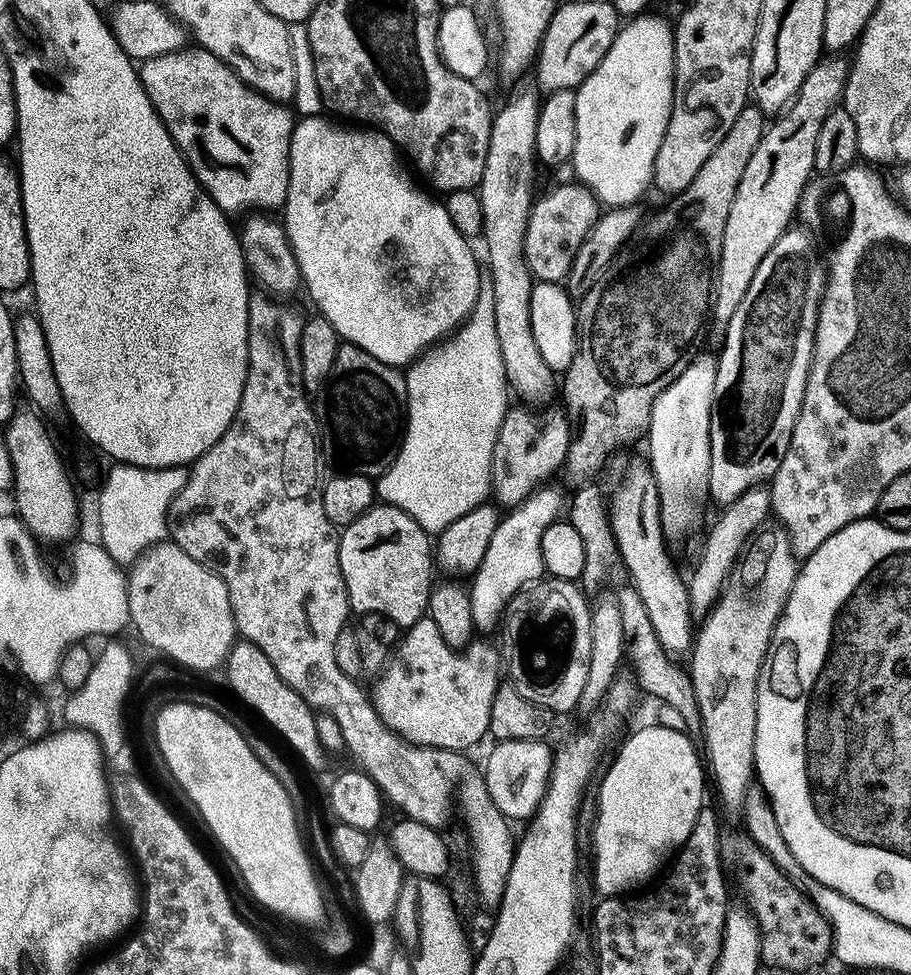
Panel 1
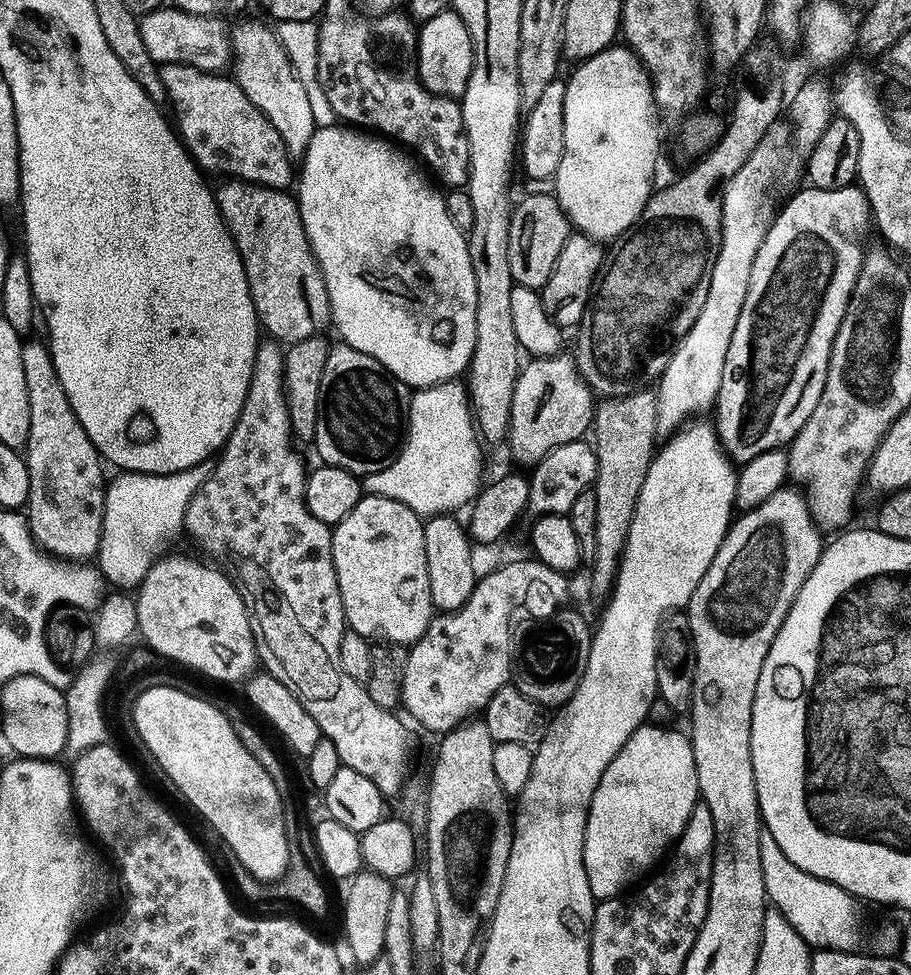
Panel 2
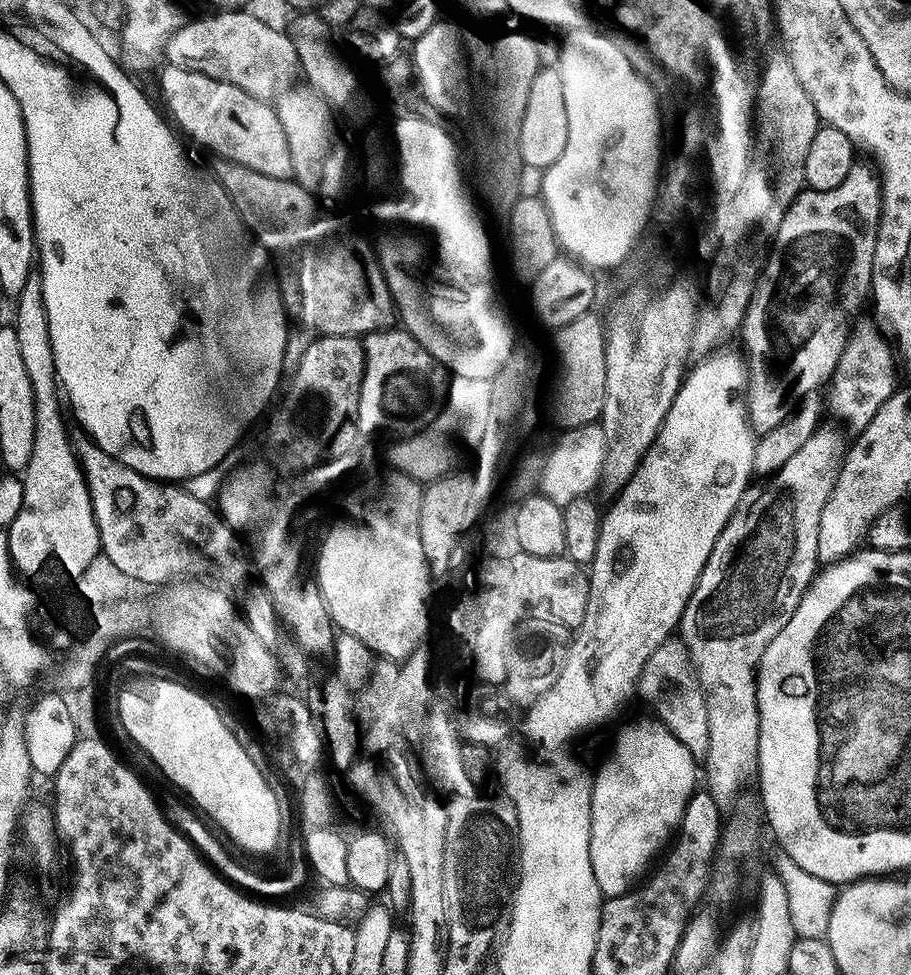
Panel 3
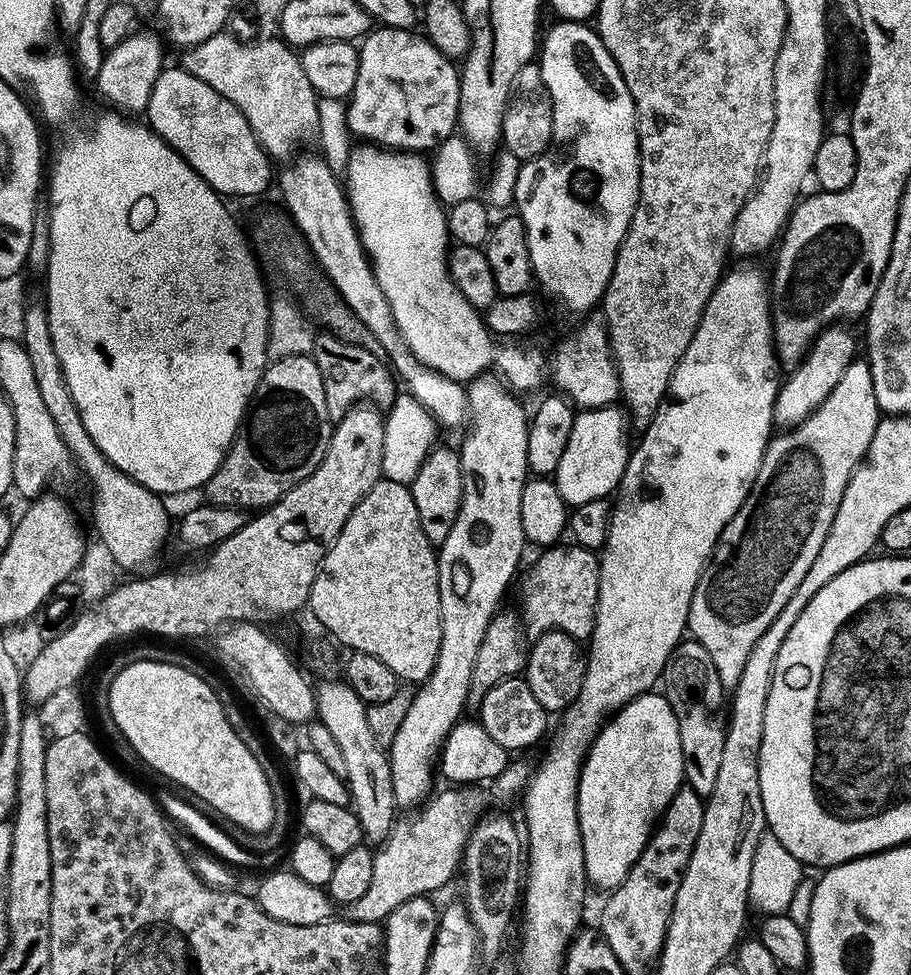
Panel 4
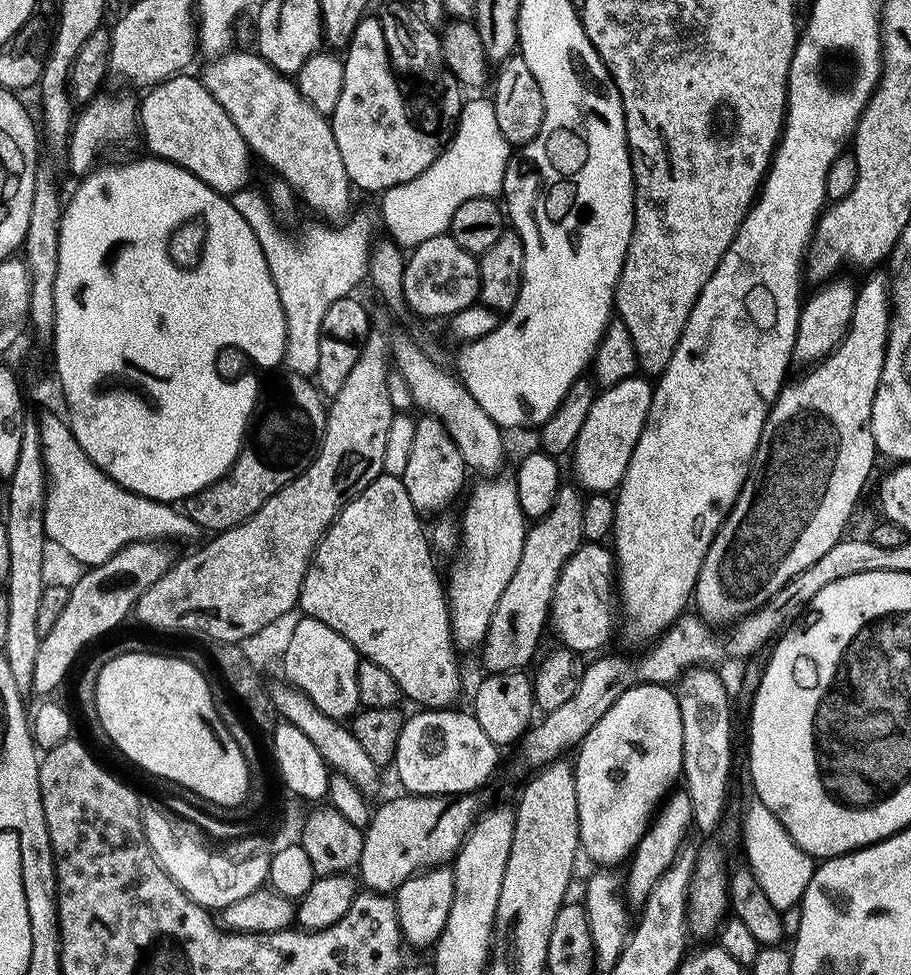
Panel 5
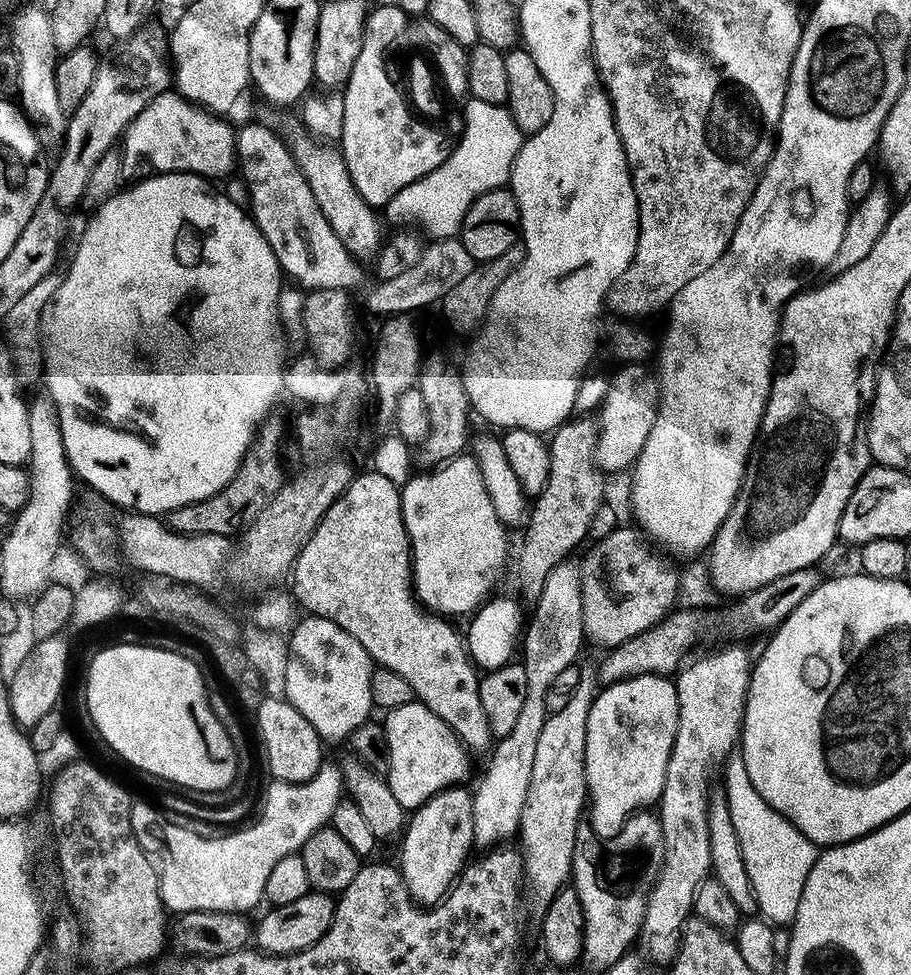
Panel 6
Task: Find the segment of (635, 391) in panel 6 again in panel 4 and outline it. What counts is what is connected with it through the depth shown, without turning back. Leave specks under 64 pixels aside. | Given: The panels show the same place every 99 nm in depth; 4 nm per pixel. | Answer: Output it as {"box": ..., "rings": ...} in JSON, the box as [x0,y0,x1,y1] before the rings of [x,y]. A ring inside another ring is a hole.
{"box":[554,406,630,507],"rings":[[[605,406],[577,413],[565,453],[554,473],[559,493],[569,507],[611,497],[619,489],[630,455],[630,440],[628,444],[628,432],[624,429],[625,413],[621,412],[616,406]]]}

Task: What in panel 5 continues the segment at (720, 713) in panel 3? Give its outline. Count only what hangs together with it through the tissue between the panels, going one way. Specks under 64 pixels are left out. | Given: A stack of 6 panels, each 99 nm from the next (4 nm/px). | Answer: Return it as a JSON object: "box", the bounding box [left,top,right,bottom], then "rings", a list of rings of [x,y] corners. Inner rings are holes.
{"box":[694,276,889,626],"rings":[[[872,276],[864,285],[862,283],[859,285],[852,321],[848,327],[847,334],[842,338],[842,342],[836,345],[836,349],[824,357],[823,360],[811,365],[805,371],[808,372],[805,376],[800,376],[797,380],[789,379],[784,387],[781,388],[780,393],[776,395],[775,402],[772,403],[771,408],[768,410],[768,417],[764,423],[756,453],[752,455],[752,462],[748,466],[748,476],[740,487],[740,493],[734,502],[734,506],[728,511],[728,517],[724,519],[724,525],[718,530],[718,534],[702,562],[702,570],[698,574],[698,582],[694,593],[694,608],[696,604],[697,609],[695,608],[695,611],[709,624],[713,626],[719,626],[719,624],[731,626],[742,617],[758,611],[771,596],[778,594],[778,590],[782,590],[782,586],[786,586],[786,582],[790,582],[790,578],[802,574],[802,570],[806,570],[806,566],[814,566],[814,562],[818,562],[818,558],[822,558],[822,554],[826,554],[826,550],[830,550],[830,546],[834,546],[845,535],[844,527],[847,526],[848,519],[851,518],[852,511],[855,510],[856,503],[859,502],[860,495],[864,492],[864,483],[867,482],[868,475],[872,472],[872,467],[875,466],[876,460],[878,461],[874,434],[870,430],[870,414],[872,413],[874,394],[878,390],[878,382],[882,374],[884,352],[888,349],[889,323],[889,281],[887,279],[883,280],[880,276]]]}

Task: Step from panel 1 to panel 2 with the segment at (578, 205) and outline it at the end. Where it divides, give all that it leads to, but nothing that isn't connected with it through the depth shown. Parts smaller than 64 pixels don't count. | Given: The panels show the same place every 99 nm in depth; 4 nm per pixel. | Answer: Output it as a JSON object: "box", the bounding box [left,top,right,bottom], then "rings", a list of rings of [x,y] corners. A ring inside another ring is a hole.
{"box":[506,192,572,290],"rings":[[[536,192],[525,200],[516,200],[508,217],[508,249],[506,258],[510,266],[513,285],[541,290],[547,284],[551,271],[558,262],[558,254],[572,232],[568,215],[556,201],[555,195]]]}

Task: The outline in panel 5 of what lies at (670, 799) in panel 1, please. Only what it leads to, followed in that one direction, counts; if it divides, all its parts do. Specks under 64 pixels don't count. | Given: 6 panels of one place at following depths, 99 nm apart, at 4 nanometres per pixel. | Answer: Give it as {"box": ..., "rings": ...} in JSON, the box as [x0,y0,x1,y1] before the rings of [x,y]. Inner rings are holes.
{"box":[574,683,683,866],"rings":[[[636,683],[625,690],[610,710],[599,718],[590,734],[580,741],[574,759],[580,847],[583,855],[588,855],[596,866],[616,866],[612,864],[627,861],[636,851],[636,844],[643,838],[654,813],[681,779],[683,741],[682,714],[678,710],[675,691],[663,684],[652,683]]]}

